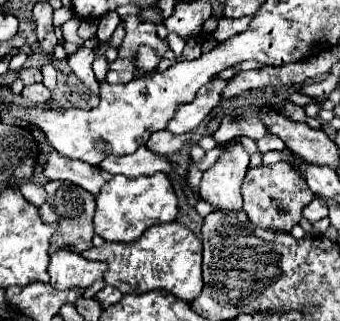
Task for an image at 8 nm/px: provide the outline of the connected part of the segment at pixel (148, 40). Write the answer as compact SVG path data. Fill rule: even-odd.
M123 16L121 22L123 22L123 28L125 28L125 38L117 46L119 58L115 62L109 62L109 70L135 72L133 56L135 56L137 48L143 46L143 44L149 44L159 56L163 56L163 52L167 50L167 44L157 38L155 24L143 22L139 16Z

